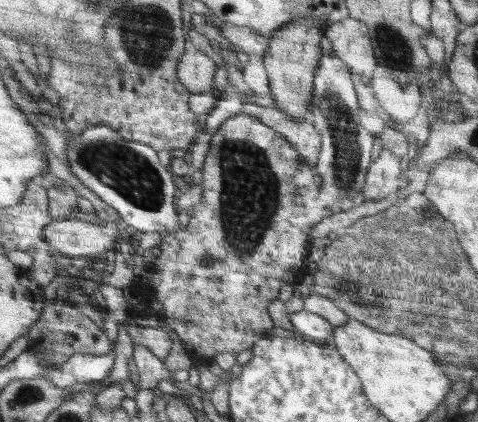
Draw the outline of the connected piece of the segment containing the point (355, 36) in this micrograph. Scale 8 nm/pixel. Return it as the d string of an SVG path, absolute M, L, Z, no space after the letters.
M349 17L330 25L324 33L332 42L333 53L348 65L351 74L370 81L377 63L364 22Z

